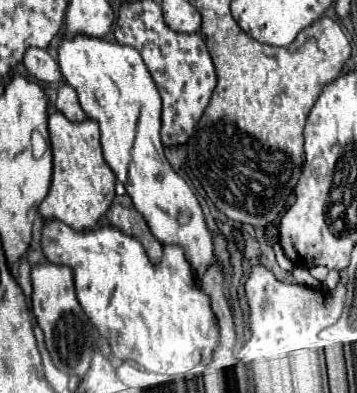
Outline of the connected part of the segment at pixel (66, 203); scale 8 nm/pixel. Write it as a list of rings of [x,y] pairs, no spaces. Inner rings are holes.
[[[55,111],[49,115],[49,139],[53,147],[53,177],[49,193],[39,205],[39,213],[45,219],[55,217],[75,231],[89,229],[113,203],[117,183],[117,177],[111,177],[113,171],[103,159],[99,125],[93,119],[73,123],[63,113]]]

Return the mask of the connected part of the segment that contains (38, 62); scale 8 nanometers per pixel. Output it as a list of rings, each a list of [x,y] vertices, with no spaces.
[[[29,47],[29,49],[25,51],[23,65],[25,65],[25,69],[27,69],[33,77],[37,77],[37,79],[41,79],[41,81],[55,83],[55,81],[61,79],[57,61],[55,61],[45,49]]]

